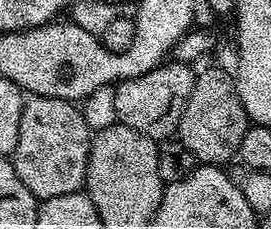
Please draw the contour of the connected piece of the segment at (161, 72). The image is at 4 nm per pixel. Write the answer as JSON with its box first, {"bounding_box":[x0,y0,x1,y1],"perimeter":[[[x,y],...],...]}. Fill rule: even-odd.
{"bounding_box":[115,61,195,141],"perimeter":[[[166,61],[151,69],[151,73],[143,73],[143,77],[131,77],[116,84],[115,113],[118,124],[135,129],[135,133],[143,133],[154,141],[164,141],[176,136],[187,97],[191,97],[194,78],[195,71],[190,64]]]}

